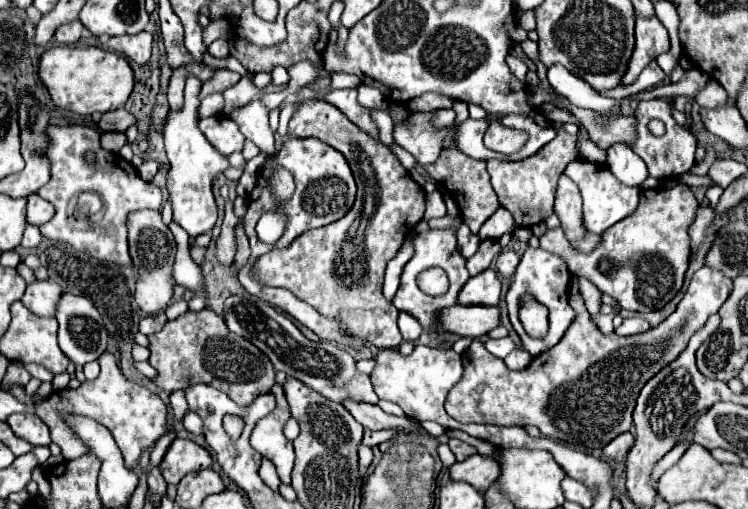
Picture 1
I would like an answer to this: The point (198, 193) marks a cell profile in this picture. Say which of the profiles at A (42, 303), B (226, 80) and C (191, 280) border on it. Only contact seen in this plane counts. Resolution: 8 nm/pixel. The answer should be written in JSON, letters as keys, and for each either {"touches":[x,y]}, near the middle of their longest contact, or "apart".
{"A":"apart","B":{"touches":[200,91]},"C":{"touches":[182,228]}}

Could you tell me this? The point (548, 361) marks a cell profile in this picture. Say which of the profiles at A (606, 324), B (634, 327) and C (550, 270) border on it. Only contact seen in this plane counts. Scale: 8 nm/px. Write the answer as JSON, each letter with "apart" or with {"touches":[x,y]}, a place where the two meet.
{"A":{"touches":[599,328]},"B":{"touches":[631,335]},"C":{"touches":[565,332]}}

